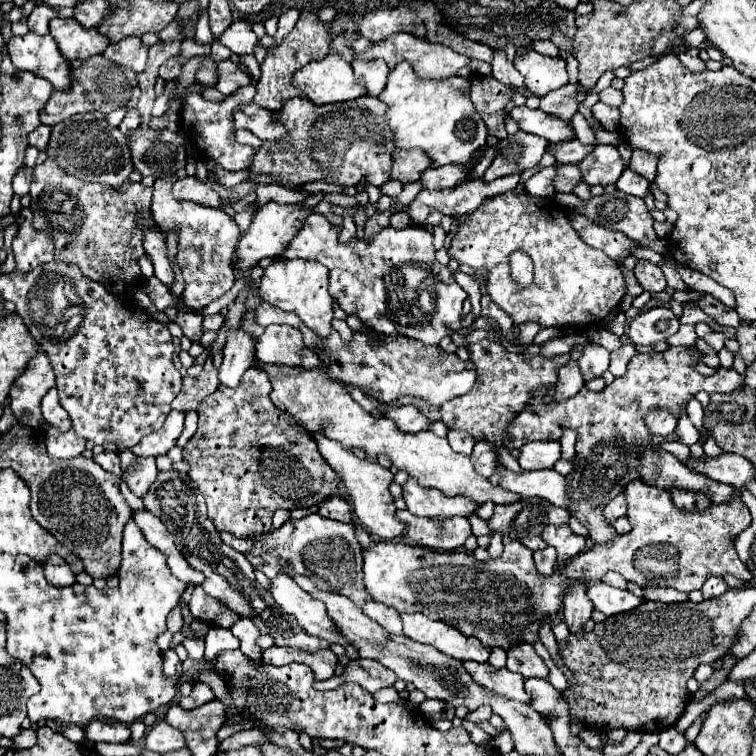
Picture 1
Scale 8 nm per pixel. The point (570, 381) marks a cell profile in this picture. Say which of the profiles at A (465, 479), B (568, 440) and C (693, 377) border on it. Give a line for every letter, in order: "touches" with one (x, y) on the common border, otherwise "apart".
A: apart
B: apart
C: touches (569, 397)

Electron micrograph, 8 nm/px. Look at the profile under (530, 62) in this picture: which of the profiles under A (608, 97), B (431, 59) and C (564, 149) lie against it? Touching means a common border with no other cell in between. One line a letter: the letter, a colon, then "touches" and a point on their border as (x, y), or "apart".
A: apart
B: apart
C: apart

